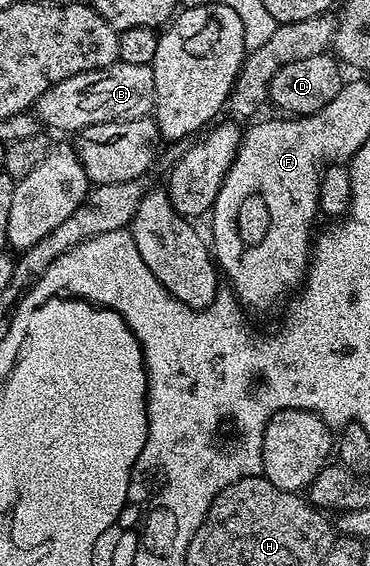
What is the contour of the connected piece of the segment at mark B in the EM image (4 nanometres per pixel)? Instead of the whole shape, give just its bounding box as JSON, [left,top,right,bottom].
[35,61,155,135]

